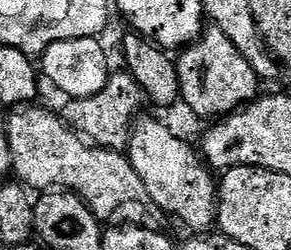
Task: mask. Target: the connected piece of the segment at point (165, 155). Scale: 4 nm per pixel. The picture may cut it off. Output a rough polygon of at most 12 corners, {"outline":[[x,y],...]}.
{"outline":[[137,118],[126,152],[145,196],[208,233],[218,183],[156,119]]}

